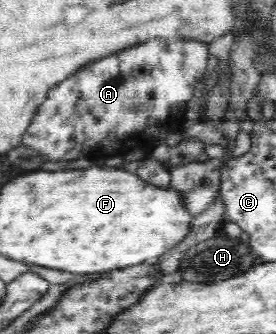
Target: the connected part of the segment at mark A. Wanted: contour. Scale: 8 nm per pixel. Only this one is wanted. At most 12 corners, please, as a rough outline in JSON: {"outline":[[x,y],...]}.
{"outline":[[136,41],[56,84],[22,144],[51,162],[235,146],[183,127],[209,43]]}

